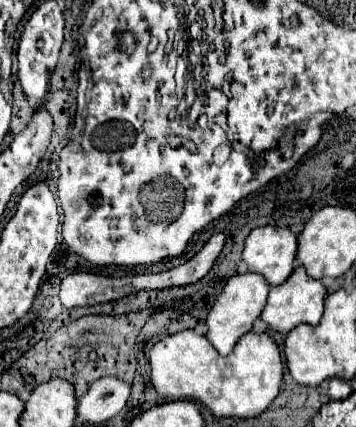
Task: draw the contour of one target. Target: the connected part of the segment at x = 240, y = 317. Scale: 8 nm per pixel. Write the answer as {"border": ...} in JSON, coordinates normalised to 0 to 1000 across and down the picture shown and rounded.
{"border":[[[691,637],[691,642],[657,642],[635,670],[624,674],[624,684],[607,693],[584,740],[579,740],[579,792],[590,796],[590,806],[624,829],[635,834],[657,806],[669,801],[674,787],[685,787],[691,778],[702,778],[713,749],[730,740],[742,712],[747,712],[747,693],[753,693],[753,665],[742,656],[742,646],[713,642],[713,637]]]}

